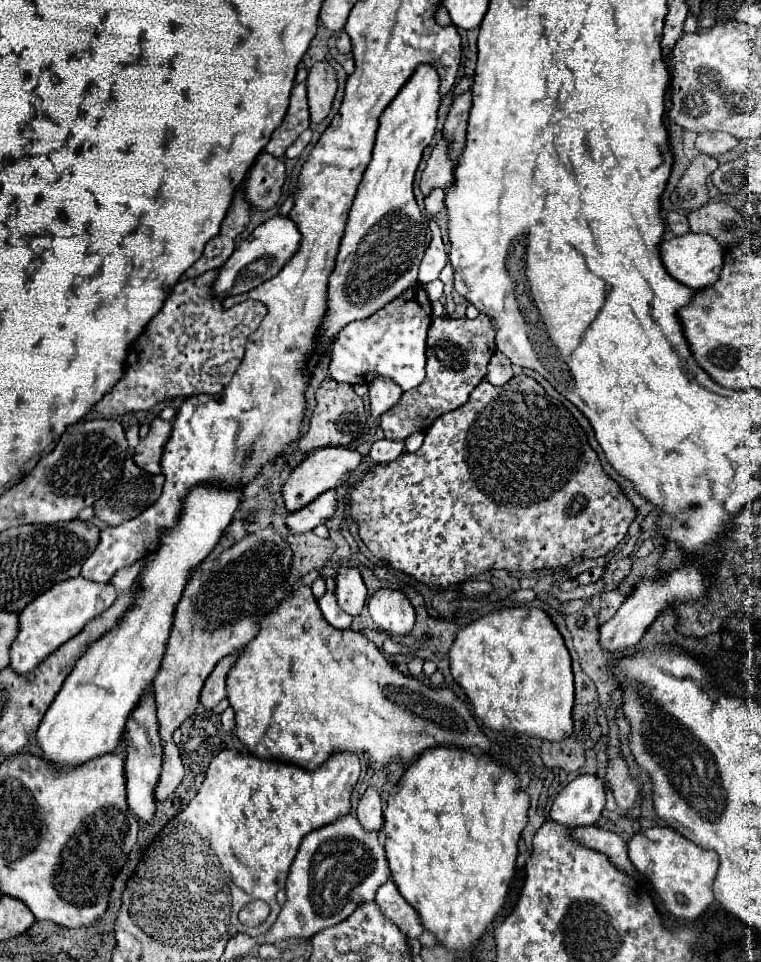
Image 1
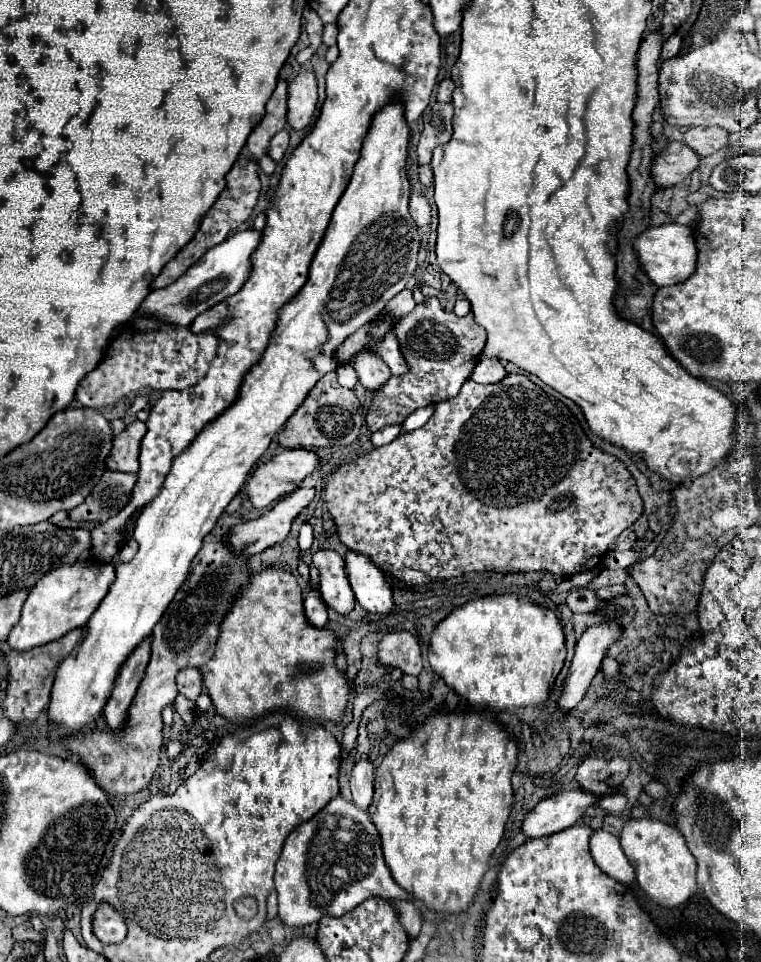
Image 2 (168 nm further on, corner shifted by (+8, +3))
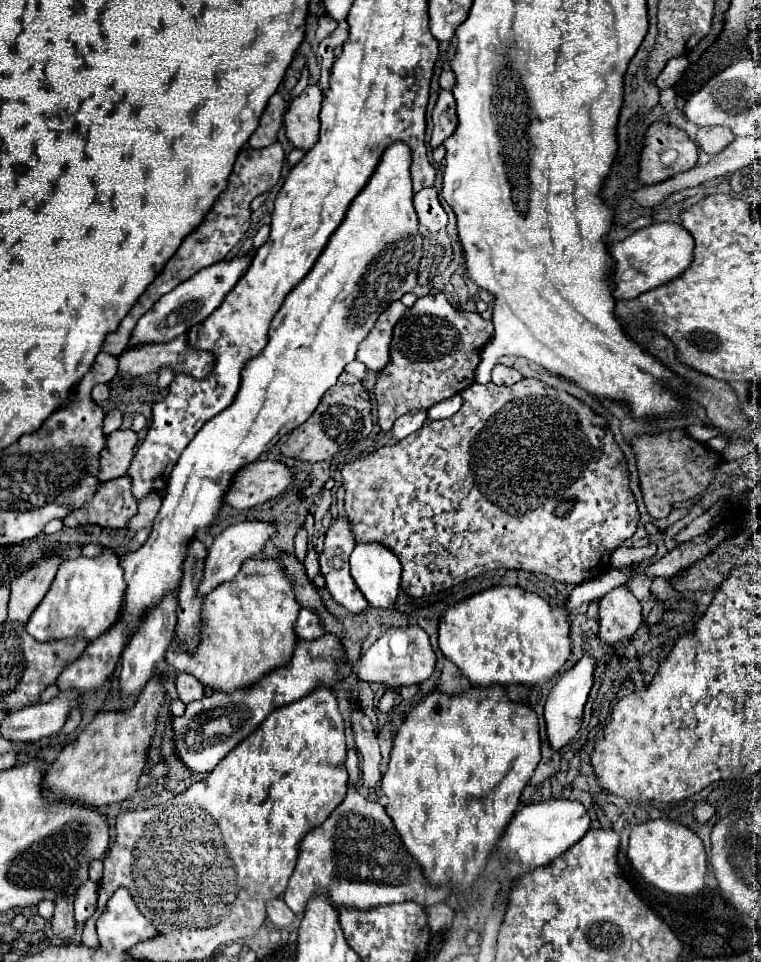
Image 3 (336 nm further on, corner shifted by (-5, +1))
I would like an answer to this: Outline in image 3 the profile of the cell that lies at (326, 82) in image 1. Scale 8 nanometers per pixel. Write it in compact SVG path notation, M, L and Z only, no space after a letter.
M308 85L300 97L296 97L284 115L286 139L298 149L312 149L318 141L318 113L322 103L322 91L318 85Z

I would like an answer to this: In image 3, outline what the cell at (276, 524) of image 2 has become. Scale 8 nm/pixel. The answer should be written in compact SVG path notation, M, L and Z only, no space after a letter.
M244 521L236 523L228 529L224 529L218 537L214 537L212 549L206 555L206 567L204 567L204 577L202 583L198 585L198 595L210 593L214 587L218 587L224 581L232 581L234 575L240 571L242 561L250 557L262 557L264 545L272 539L274 535L274 525L272 523L262 523L262 521Z

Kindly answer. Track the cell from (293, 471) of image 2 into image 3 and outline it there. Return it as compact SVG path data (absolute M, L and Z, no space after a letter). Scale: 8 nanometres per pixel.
M258 459L258 463L248 463L246 467L242 467L242 471L238 471L238 475L234 475L230 491L226 491L226 503L236 509L250 509L254 505L278 497L290 483L292 483L292 471L286 465L270 459Z

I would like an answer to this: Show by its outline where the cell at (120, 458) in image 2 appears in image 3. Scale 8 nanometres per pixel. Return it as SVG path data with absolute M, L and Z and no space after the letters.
M132 429L126 431L114 431L106 437L106 447L102 451L102 463L98 481L110 481L116 477L126 475L126 467L130 465L134 457L134 447L138 443L138 437Z

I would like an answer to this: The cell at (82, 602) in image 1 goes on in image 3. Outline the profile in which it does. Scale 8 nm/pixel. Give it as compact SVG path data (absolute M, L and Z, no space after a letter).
M106 547L98 557L76 557L62 561L50 591L40 601L40 605L34 609L26 623L26 631L36 641L50 641L50 639L66 639L66 637L80 637L86 641L98 639L102 633L106 633L114 621L118 619L118 611L122 609L122 595L126 593L126 581L122 575L122 567L118 563L118 553L112 547Z

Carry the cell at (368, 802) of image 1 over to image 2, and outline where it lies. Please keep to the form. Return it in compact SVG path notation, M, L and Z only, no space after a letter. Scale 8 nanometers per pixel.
M363 759L353 767L349 783L351 783L351 793L353 793L353 803L359 809L367 811L371 805L373 789L375 789L373 779L375 779L375 765L369 759Z

